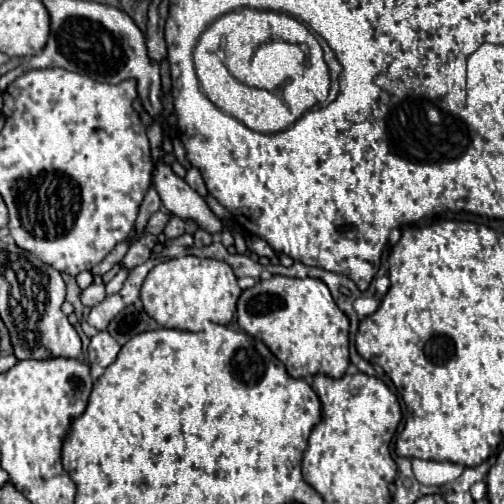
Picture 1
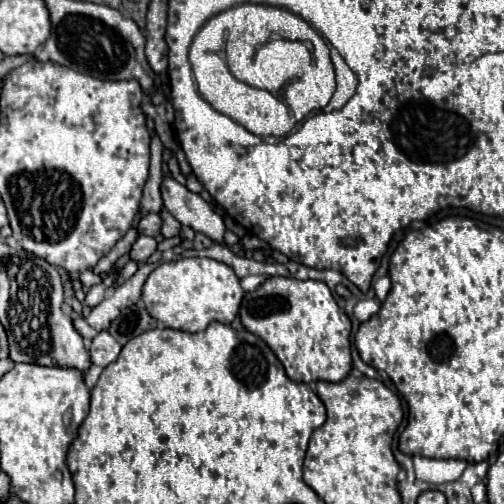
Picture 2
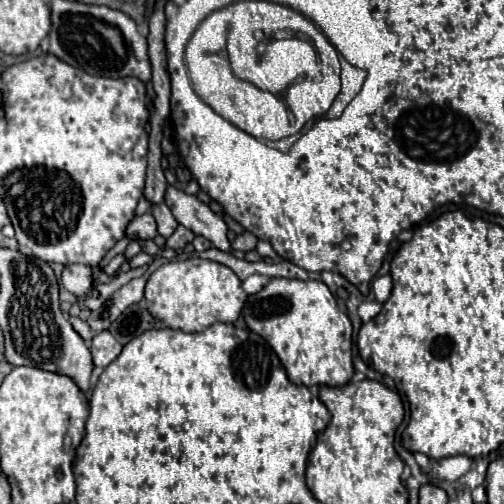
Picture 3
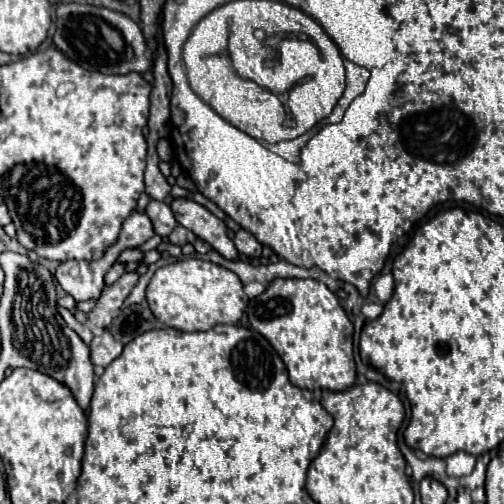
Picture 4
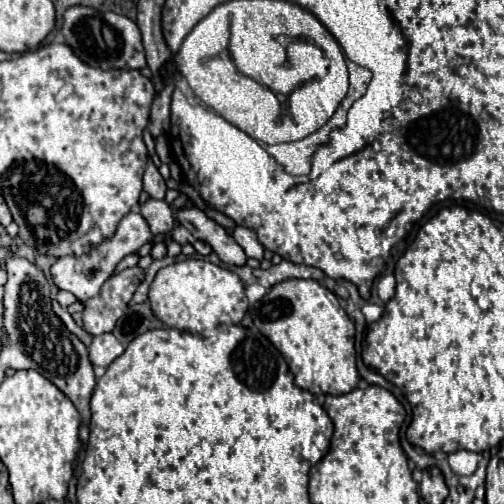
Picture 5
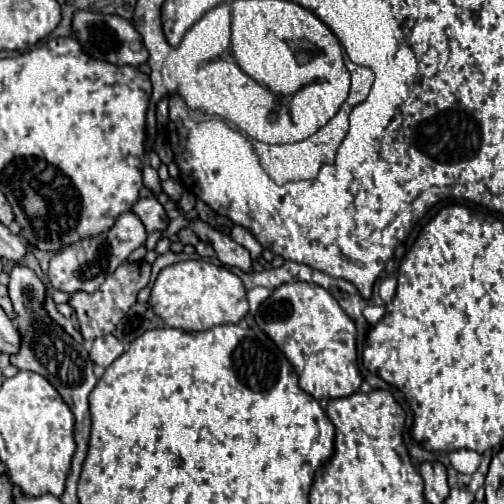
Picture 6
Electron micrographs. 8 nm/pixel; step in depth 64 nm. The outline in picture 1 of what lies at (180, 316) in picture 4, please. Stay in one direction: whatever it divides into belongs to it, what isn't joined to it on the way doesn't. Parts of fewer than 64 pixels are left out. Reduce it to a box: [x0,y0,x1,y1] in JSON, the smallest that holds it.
[142,256,242,332]

